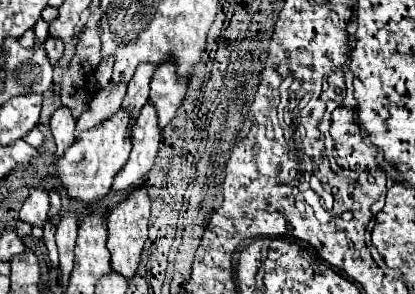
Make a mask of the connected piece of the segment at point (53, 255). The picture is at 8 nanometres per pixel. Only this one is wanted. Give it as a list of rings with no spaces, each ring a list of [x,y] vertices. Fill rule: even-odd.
[[[45,224],[45,246],[47,246],[47,250],[49,250],[49,258],[51,258],[51,266],[53,266],[53,270],[57,270],[59,268],[59,260],[57,260],[57,246],[55,246],[55,226],[53,224]]]

